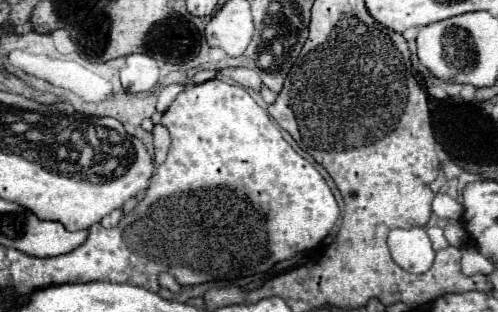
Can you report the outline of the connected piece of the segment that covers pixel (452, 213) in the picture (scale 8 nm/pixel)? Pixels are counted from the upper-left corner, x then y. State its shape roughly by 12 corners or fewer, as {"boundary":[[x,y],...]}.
{"boundary":[[436,194],[432,212],[460,218],[462,206],[448,194]]}

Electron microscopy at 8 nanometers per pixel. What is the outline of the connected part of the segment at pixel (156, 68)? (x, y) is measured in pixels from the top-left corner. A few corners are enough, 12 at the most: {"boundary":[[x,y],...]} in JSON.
{"boundary":[[130,54],[120,80],[128,92],[148,92],[160,80],[152,56]]}

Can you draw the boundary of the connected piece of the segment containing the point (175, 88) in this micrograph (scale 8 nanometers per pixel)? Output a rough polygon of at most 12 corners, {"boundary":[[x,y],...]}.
{"boundary":[[172,84],[160,90],[158,112],[168,110],[186,84]]}

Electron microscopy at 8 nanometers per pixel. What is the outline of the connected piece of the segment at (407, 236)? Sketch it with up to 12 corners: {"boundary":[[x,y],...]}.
{"boundary":[[424,228],[388,234],[392,260],[424,274],[434,250]]}

